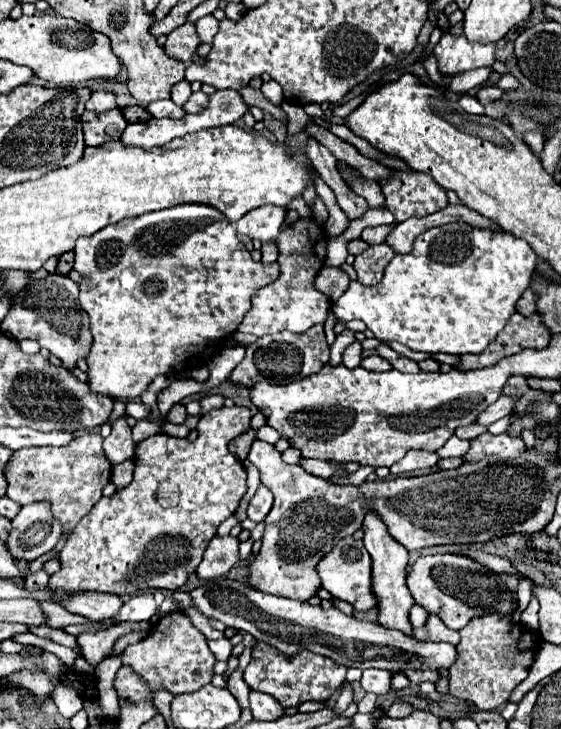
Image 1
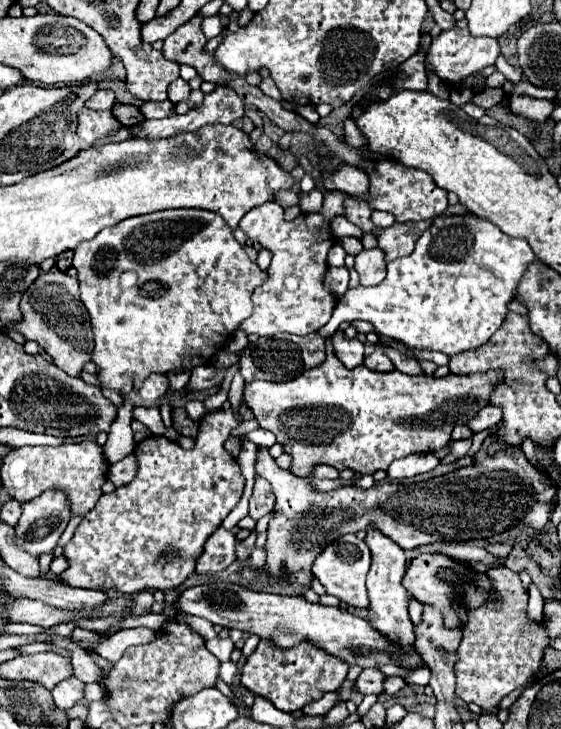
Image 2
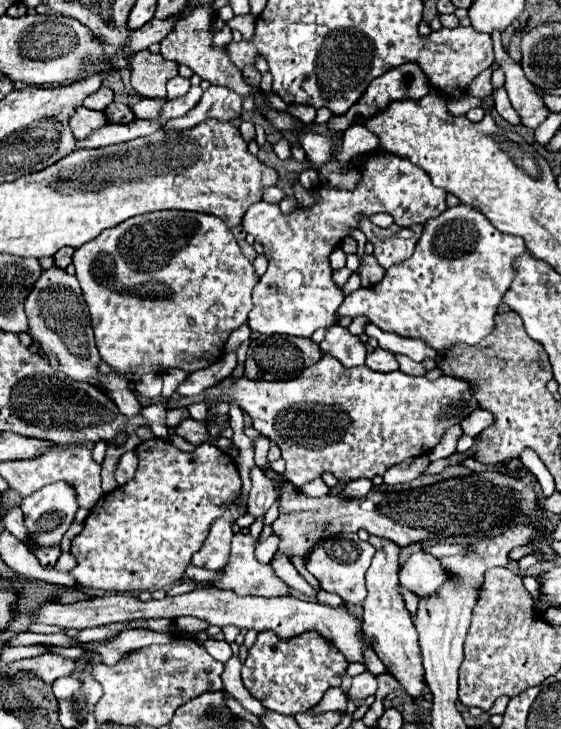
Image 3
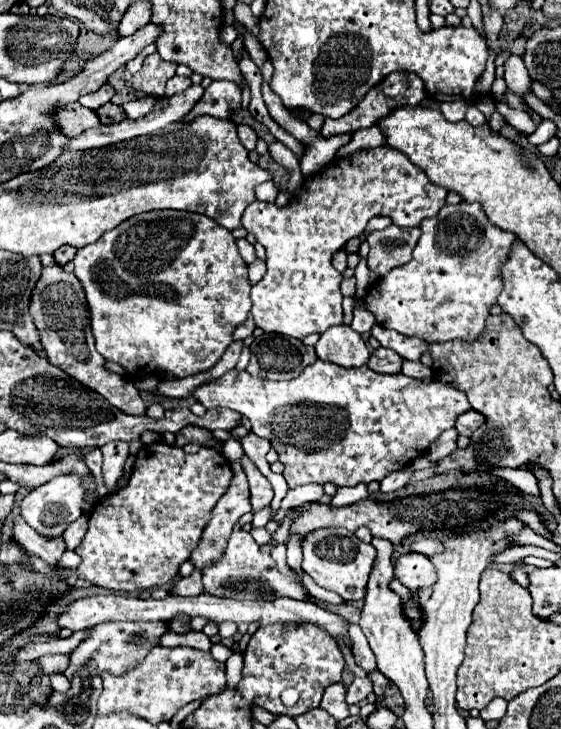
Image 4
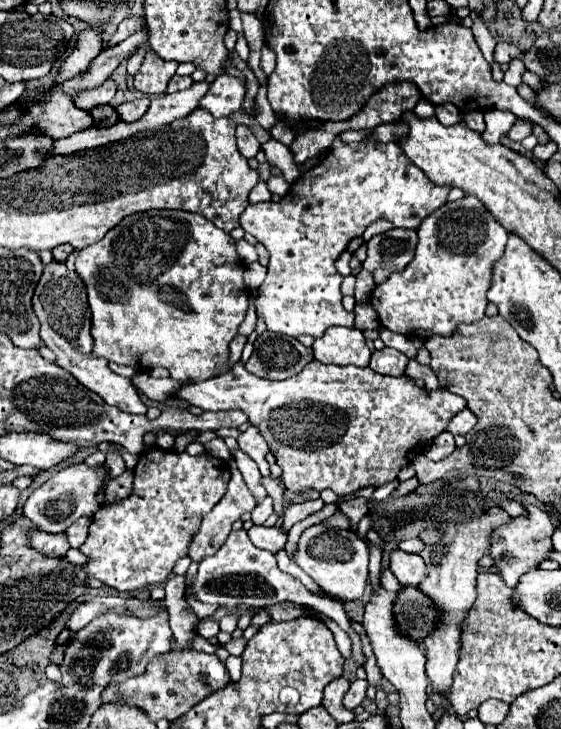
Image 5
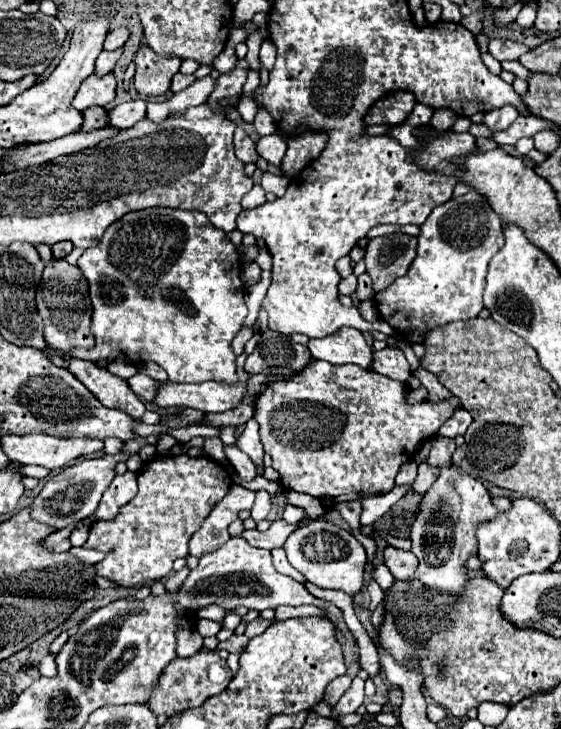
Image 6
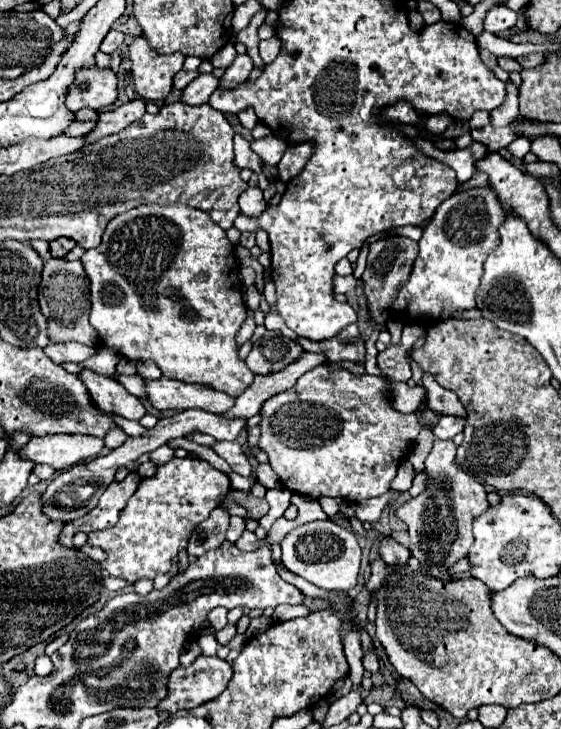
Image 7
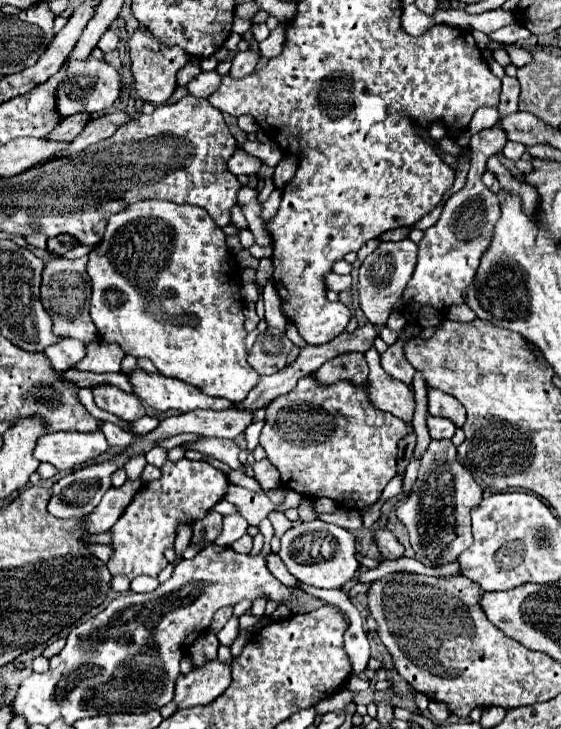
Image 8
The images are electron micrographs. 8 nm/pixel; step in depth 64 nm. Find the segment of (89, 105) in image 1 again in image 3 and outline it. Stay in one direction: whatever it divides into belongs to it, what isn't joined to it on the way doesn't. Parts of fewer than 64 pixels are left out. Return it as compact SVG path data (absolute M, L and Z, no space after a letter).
M102 86L98 92L94 92L92 96L88 96L82 104L86 108L90 108L90 110L102 110L102 108L106 108L112 102L112 98L114 98L112 90L108 86Z

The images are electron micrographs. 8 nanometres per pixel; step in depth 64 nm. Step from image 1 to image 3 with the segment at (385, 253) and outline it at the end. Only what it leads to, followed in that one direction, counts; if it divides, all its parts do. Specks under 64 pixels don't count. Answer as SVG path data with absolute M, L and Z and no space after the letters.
M366 254L366 256L364 256L364 264L362 264L362 268L360 268L362 286L364 286L364 288L374 286L374 284L378 284L378 282L382 280L382 276L384 276L384 270L378 268L376 258L374 258L372 254Z

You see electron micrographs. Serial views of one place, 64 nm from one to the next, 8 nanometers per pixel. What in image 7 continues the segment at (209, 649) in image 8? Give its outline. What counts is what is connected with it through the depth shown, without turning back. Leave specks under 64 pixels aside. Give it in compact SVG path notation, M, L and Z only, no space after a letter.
M202 634L202 636L198 638L198 646L200 646L200 654L202 654L202 656L216 656L218 642L216 642L214 634Z

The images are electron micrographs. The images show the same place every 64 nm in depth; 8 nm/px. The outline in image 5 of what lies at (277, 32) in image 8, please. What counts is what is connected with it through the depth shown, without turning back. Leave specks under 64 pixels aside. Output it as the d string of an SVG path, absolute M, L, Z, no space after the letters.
M264 44L264 48L262 48L262 70L264 70L264 74L270 76L274 72L274 66L276 66L276 54L272 52L272 48L268 48Z

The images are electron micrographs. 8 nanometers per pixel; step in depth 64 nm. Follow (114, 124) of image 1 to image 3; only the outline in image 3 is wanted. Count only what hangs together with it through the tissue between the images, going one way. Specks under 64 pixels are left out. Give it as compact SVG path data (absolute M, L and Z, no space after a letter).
M84 106L76 108L76 112L72 114L70 118L70 128L72 128L72 134L80 140L80 138L86 138L92 130L98 130L106 126L106 118L104 118L104 112L96 112L96 110L88 110Z

